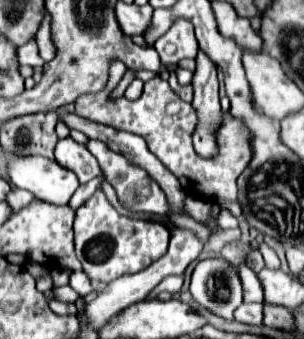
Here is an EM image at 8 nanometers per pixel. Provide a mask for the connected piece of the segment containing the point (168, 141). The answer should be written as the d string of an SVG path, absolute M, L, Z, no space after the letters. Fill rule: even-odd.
M112 60L108 68L108 84L100 92L84 94L76 98L76 114L82 118L88 118L92 122L100 122L104 126L112 126L116 130L126 130L132 134L138 134L146 140L152 154L180 180L182 188L190 196L206 196L208 200L238 200L238 188L236 180L244 168L248 168L248 160L252 160L252 132L248 132L248 126L244 120L236 120L230 112L224 114L222 126L218 128L216 140L218 140L218 154L212 158L202 158L192 148L192 132L198 124L196 108L192 108L190 102L184 102L166 80L160 76L152 78L144 84L144 92L138 100L126 100L120 98L116 102L108 100L108 94L116 88L118 80L122 76L122 64Z

